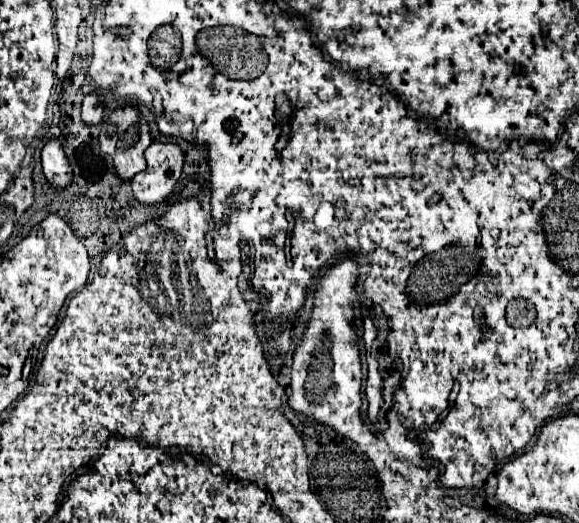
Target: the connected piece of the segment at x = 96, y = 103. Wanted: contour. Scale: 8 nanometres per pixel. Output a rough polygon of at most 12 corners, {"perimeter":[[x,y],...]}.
{"perimeter":[[97,93],[83,99],[83,121],[97,125],[103,113],[103,101]]}

